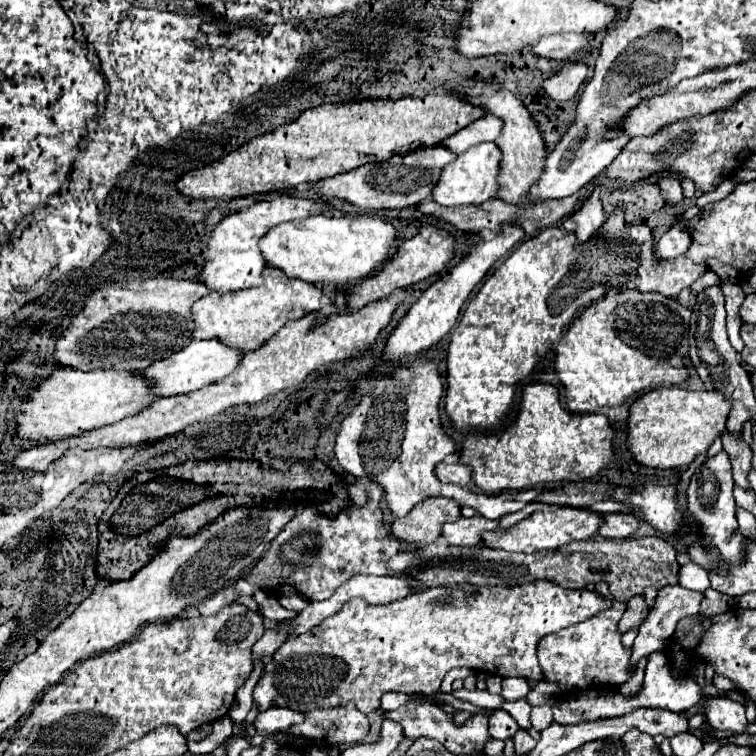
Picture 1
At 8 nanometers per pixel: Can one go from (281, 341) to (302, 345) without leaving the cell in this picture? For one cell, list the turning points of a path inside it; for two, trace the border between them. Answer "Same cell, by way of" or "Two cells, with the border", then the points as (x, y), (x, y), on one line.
Same cell, by way of (293, 334)

